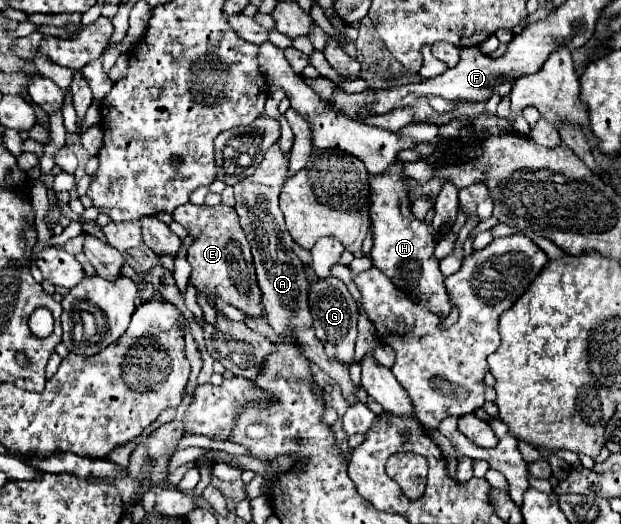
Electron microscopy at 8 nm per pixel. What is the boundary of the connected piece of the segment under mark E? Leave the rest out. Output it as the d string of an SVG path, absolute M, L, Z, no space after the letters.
M186 202L184 206L178 206L178 210L174 210L172 216L194 238L194 242L188 246L188 262L192 266L190 284L194 286L196 294L206 296L208 300L220 298L226 304L244 312L250 320L262 318L262 292L254 278L250 244L238 224L236 210L224 204L196 206L192 202Z

